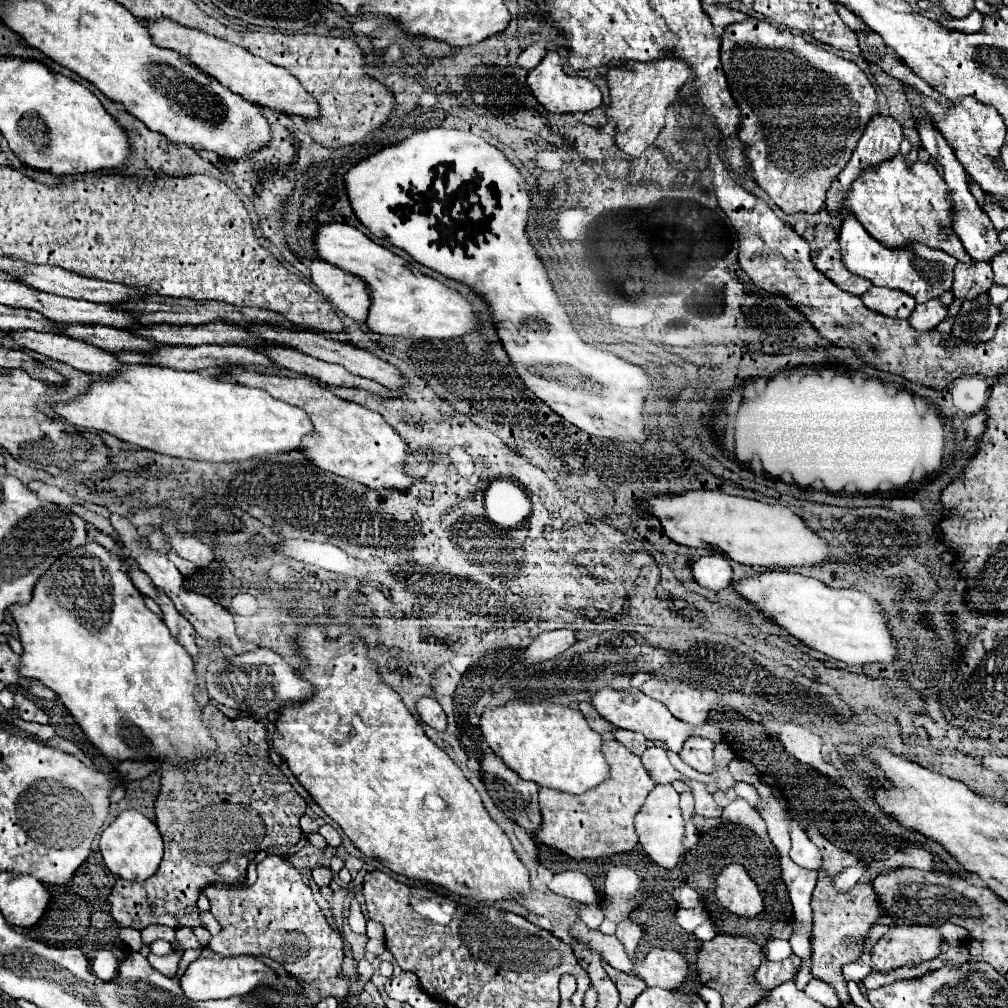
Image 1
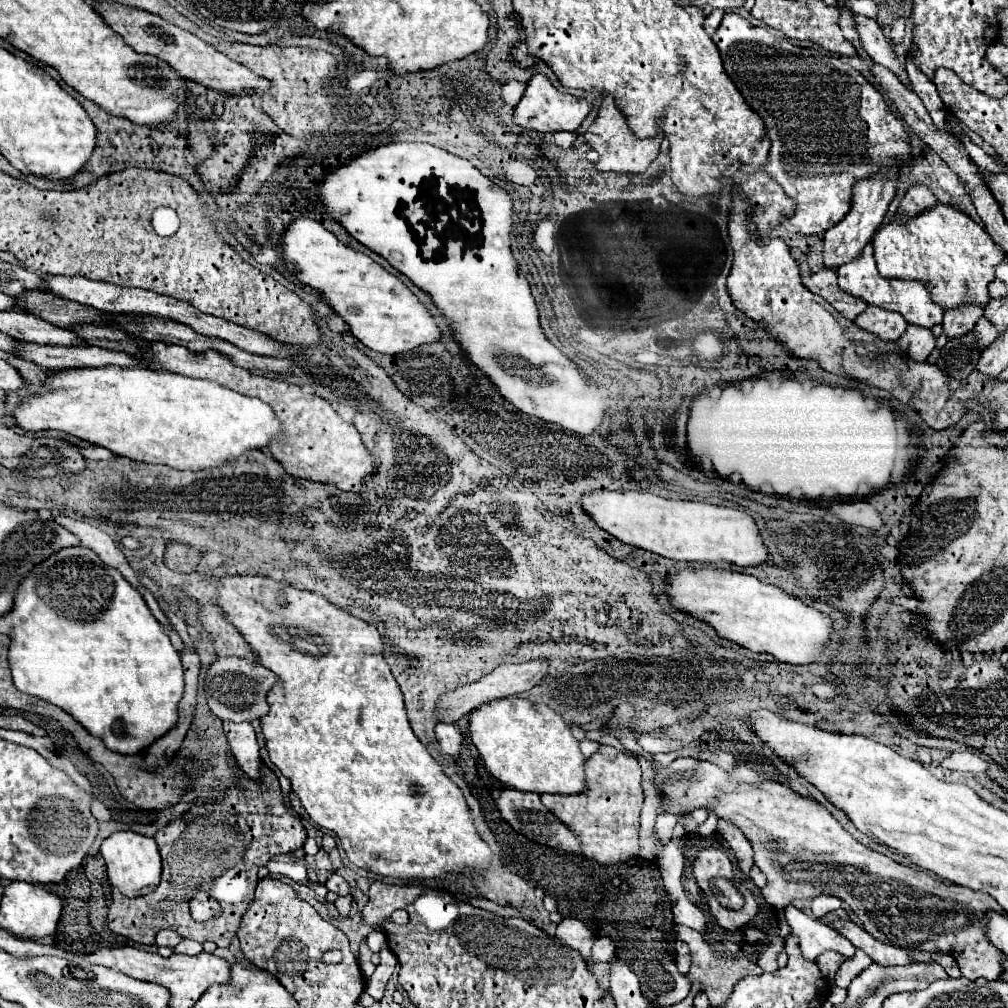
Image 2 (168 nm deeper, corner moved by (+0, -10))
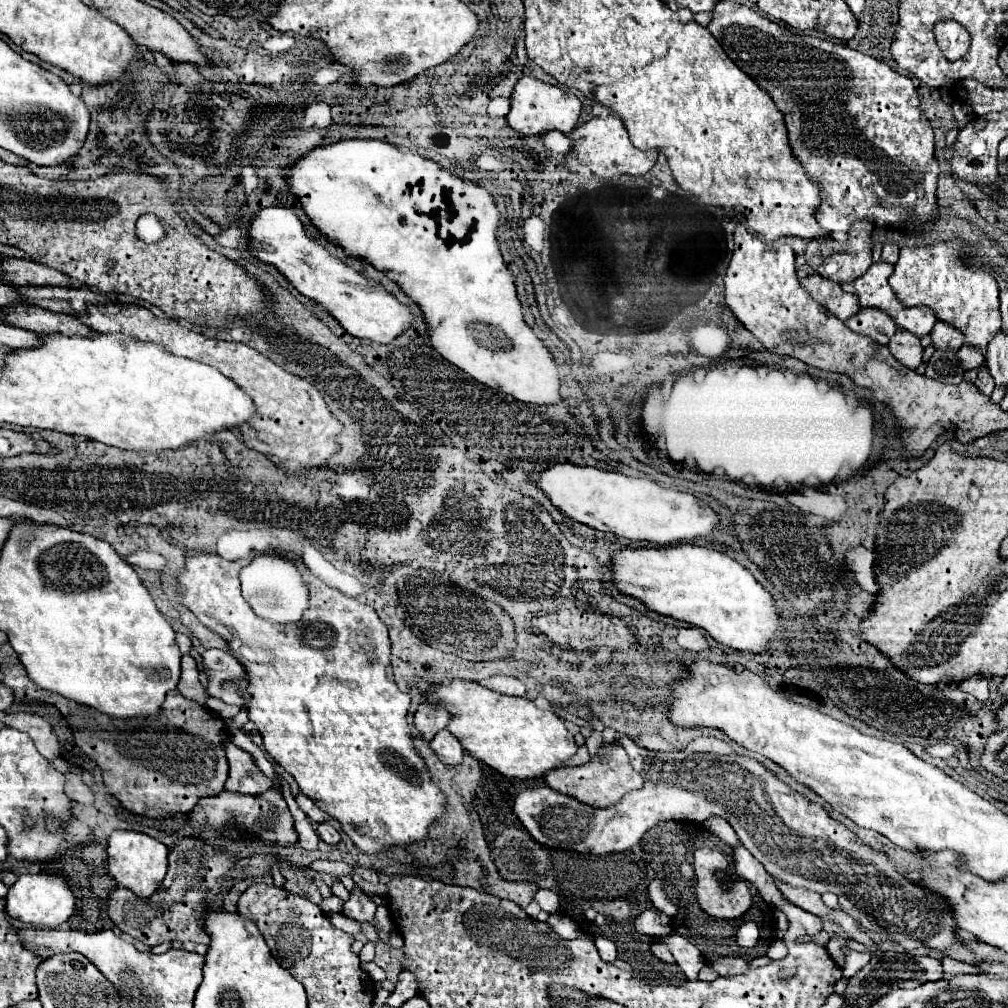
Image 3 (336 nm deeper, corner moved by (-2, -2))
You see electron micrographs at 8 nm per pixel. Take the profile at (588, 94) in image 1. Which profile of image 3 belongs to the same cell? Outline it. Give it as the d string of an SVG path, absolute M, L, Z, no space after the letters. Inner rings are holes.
M529 76L521 78L515 84L509 100L511 100L511 110L507 114L507 124L515 132L525 134L525 136L545 134L551 130L559 130L563 134L569 134L577 126L577 118L581 114L581 100L571 90L545 84L537 78L529 78Z

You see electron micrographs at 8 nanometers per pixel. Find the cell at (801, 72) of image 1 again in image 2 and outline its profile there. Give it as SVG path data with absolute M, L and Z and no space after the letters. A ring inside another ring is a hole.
M727 12L713 42L721 52L727 76L733 80L745 102L765 122L765 136L771 142L763 170L795 200L795 214L787 224L805 236L815 236L837 224L851 208L851 188L859 178L875 174L881 164L903 164L911 160L909 132L903 122L887 108L883 96L847 62L821 48L803 48L775 30L753 24L741 14Z

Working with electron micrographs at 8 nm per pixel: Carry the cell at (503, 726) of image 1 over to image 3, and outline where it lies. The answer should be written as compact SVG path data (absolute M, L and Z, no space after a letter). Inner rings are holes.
M419 680L417 688L429 704L449 710L451 720L447 730L463 744L465 752L507 778L539 778L545 772L559 768L563 760L577 752L577 744L565 728L565 722L555 712L539 708L527 698L499 694L479 682L463 680L453 680L447 686L431 686L429 682Z

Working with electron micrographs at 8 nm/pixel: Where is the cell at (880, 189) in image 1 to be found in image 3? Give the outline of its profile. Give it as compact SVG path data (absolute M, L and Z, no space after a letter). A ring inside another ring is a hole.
M943 242L931 248L901 248L889 284L903 306L931 308L937 320L961 330L963 344L985 354L989 342L1001 330L999 288L995 278L981 266L963 264L961 252L971 254L973 248L965 242Z

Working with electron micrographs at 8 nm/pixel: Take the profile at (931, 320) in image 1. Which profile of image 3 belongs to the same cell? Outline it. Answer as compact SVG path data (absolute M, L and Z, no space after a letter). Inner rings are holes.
M897 330L897 334L891 338L891 342L887 346L889 346L891 354L897 358L897 362L901 362L905 368L915 370L921 364L923 348L921 348L917 336L913 336L905 330Z

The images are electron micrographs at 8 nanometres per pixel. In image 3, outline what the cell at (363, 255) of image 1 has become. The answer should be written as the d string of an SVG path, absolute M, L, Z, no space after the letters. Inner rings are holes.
M261 208L253 216L247 234L251 238L251 254L257 260L275 266L299 290L299 294L323 306L347 334L389 344L411 326L413 316L407 306L387 294L381 284L371 282L353 268L345 266L341 260L333 258L317 240L305 234L305 228L291 210Z

